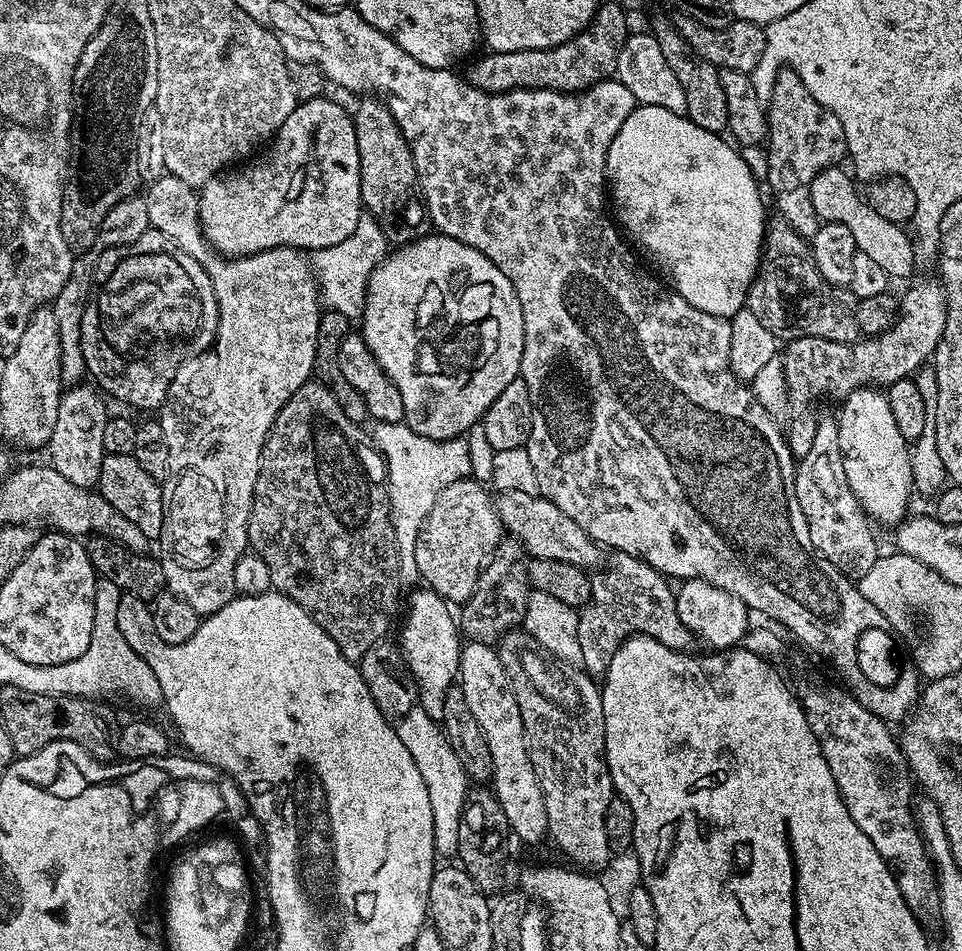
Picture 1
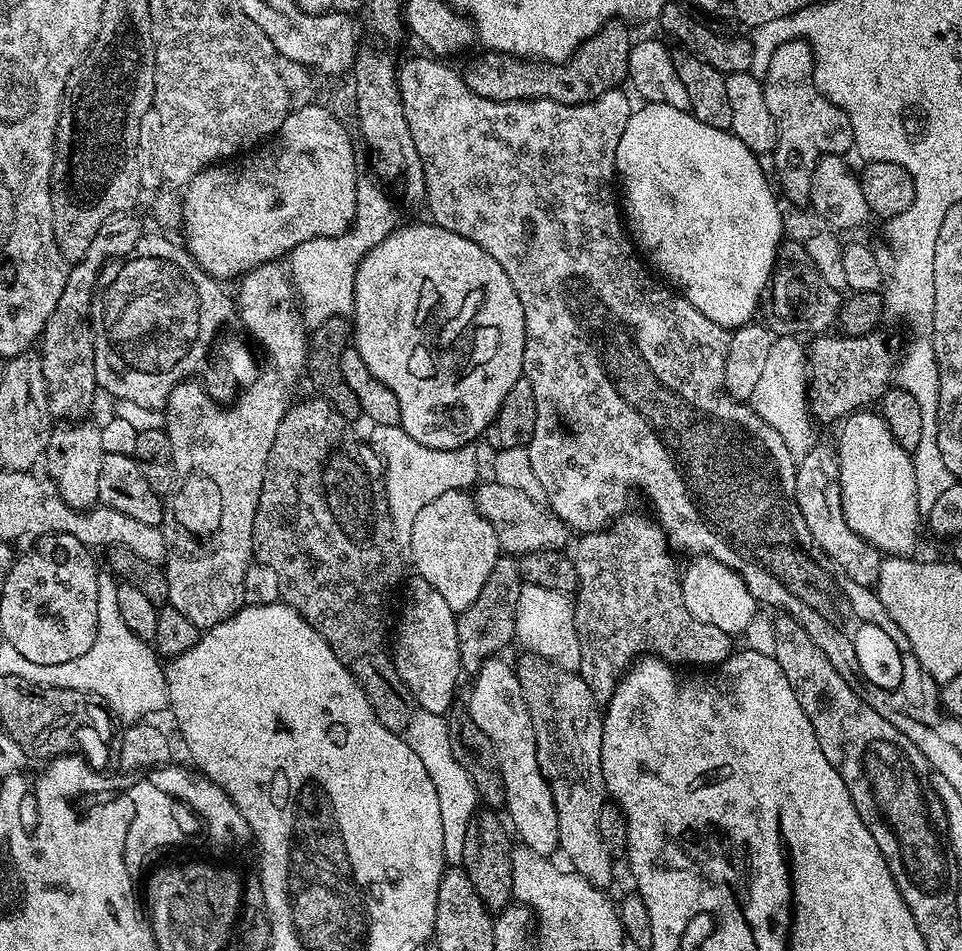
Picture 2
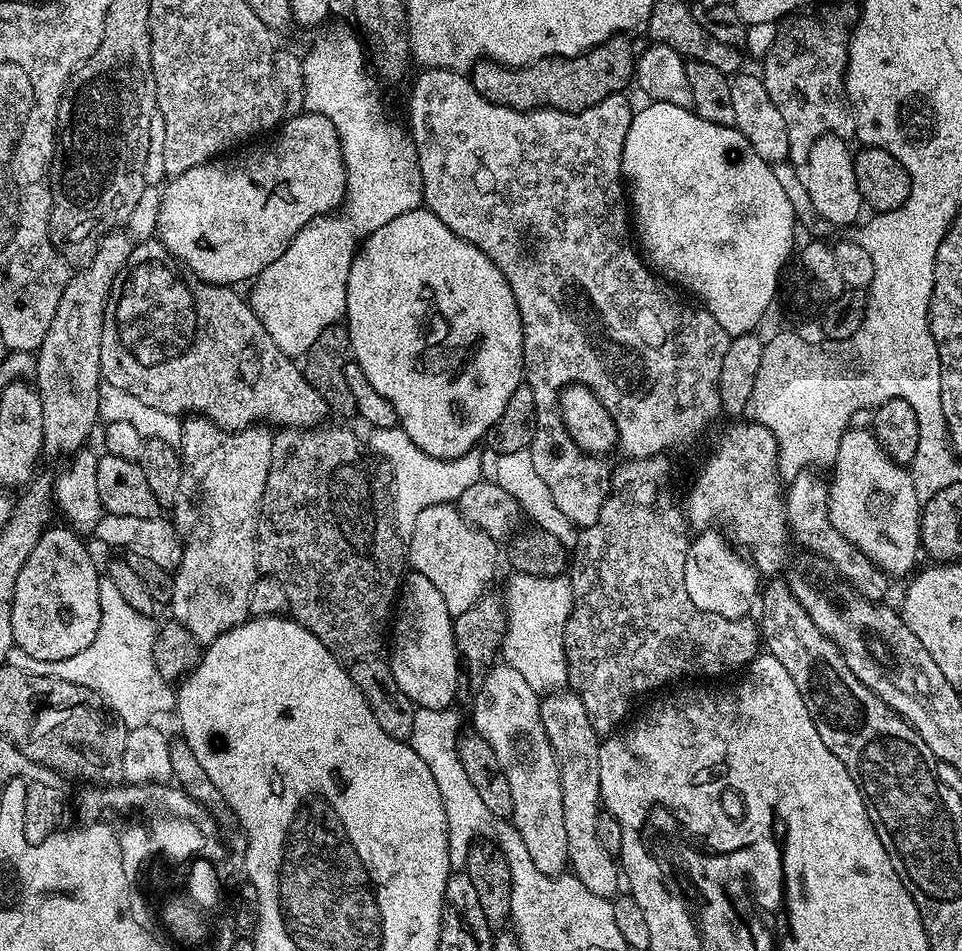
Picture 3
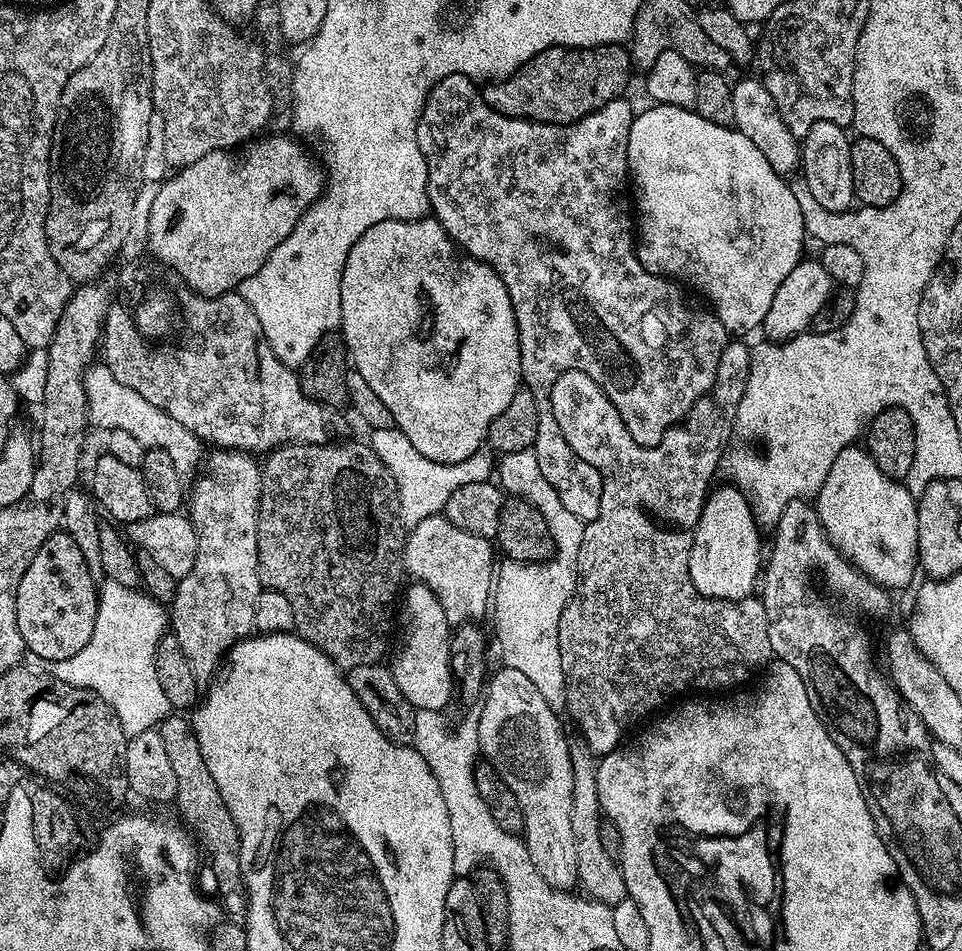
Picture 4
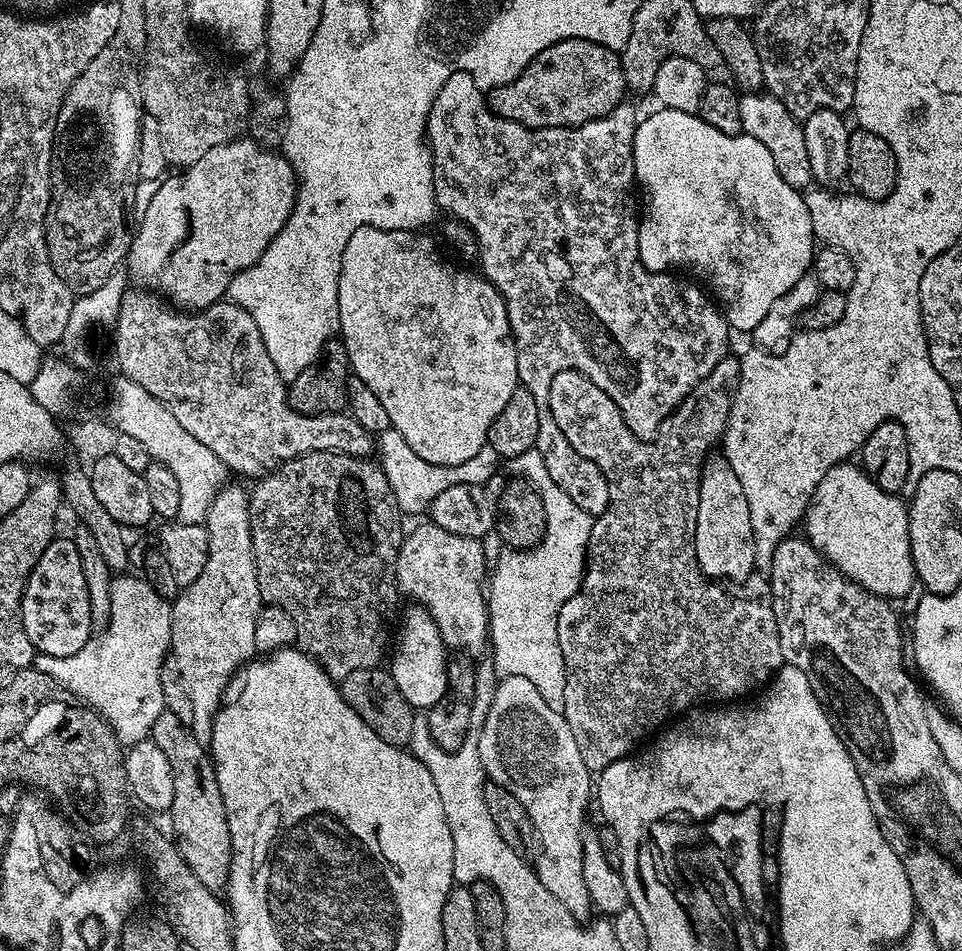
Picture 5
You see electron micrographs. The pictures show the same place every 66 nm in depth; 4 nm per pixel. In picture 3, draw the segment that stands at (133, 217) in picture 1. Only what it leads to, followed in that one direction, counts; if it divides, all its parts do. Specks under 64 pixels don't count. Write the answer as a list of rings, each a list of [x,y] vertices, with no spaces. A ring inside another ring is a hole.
[[[127,231],[107,232],[96,248],[94,258],[85,264],[69,279],[62,298],[58,301],[58,310],[54,310],[54,322],[42,338],[42,346],[35,353],[36,373],[34,387],[42,398],[42,434],[44,435],[44,452],[47,455],[60,456],[63,452],[75,454],[85,447],[88,435],[96,428],[100,414],[100,359],[102,358],[102,326],[104,309],[108,307],[108,297],[112,294],[112,283],[116,275],[132,260],[134,240],[127,236]]]

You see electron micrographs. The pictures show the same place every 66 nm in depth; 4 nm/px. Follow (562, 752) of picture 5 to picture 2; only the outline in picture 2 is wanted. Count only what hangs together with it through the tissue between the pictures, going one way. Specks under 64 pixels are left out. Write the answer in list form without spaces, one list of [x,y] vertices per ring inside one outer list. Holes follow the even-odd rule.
[[[493,658],[484,661],[474,674],[472,693],[466,709],[473,716],[479,729],[490,738],[500,763],[502,782],[505,784],[505,805],[511,827],[520,835],[519,843],[534,850],[539,856],[551,857],[560,847],[558,838],[558,812],[554,806],[548,780],[538,766],[536,739],[532,719],[522,694],[522,686],[511,663]]]

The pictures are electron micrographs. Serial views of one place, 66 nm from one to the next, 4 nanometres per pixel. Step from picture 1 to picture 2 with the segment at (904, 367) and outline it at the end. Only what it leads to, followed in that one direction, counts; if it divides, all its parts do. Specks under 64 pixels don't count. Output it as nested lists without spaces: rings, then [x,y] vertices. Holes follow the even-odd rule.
[[[875,330],[856,337],[820,334],[813,339],[815,341],[812,344],[809,343],[806,354],[809,411],[817,423],[841,421],[865,406],[875,405],[888,391],[894,380],[898,356],[892,353],[887,338],[881,332]]]

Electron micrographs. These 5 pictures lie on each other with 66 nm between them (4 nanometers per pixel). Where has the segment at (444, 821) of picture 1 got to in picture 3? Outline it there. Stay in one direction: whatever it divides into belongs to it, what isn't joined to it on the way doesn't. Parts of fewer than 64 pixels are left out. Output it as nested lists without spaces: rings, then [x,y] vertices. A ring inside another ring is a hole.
[[[417,707],[414,714],[414,730],[411,746],[430,766],[430,774],[434,774],[434,782],[438,782],[438,794],[442,794],[442,806],[446,810],[446,830],[448,831],[448,849],[453,869],[460,870],[467,865],[468,850],[481,838],[491,842],[500,836],[500,819],[486,808],[477,790],[474,790],[470,776],[459,757],[459,740],[462,735],[460,716],[455,710],[435,712]]]

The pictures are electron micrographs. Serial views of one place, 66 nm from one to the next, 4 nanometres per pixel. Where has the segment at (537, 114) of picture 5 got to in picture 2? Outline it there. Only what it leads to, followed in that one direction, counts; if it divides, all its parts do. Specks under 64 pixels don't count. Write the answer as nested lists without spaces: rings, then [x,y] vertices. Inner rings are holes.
[[[617,18],[606,22],[574,55],[559,62],[554,60],[537,60],[523,56],[511,56],[505,52],[480,50],[477,56],[469,55],[462,67],[462,75],[466,86],[478,94],[478,98],[490,98],[494,102],[514,102],[515,100],[553,100],[563,104],[585,104],[597,100],[602,94],[615,92],[621,87],[620,83],[628,80],[628,59],[634,43],[634,36],[628,33],[629,25]]]

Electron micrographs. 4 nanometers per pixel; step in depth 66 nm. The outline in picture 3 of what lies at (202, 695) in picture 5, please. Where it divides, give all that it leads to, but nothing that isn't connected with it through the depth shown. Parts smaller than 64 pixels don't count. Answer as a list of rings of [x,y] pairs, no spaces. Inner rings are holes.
[[[192,414],[183,421],[180,430],[180,443],[178,445],[182,478],[178,482],[178,498],[170,508],[170,512],[172,512],[170,513],[170,519],[176,526],[176,532],[180,535],[180,542],[184,546],[184,553],[180,559],[179,568],[175,569],[172,576],[172,602],[170,611],[172,611],[171,619],[177,624],[186,626],[186,630],[190,630],[190,634],[194,634],[194,638],[202,646],[211,644],[213,640],[218,639],[222,634],[226,634],[234,626],[238,626],[249,619],[250,590],[254,590],[254,582],[258,579],[256,520],[260,517],[260,503],[264,497],[266,478],[268,477],[270,462],[272,461],[272,438],[273,433],[264,426],[249,426],[240,428],[236,432],[227,432],[225,428],[218,427],[212,420],[207,420],[205,416]]]

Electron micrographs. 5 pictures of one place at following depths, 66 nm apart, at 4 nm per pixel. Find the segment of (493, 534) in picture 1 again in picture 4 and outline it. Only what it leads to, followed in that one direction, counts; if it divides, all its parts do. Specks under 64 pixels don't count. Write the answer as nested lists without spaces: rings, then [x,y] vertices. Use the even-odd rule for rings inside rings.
[[[435,514],[433,516],[428,516],[422,518],[417,525],[414,525],[410,528],[410,531],[407,533],[406,539],[404,541],[404,567],[406,569],[407,575],[411,577],[413,581],[424,584],[429,587],[430,590],[434,592],[437,596],[438,602],[442,604],[442,610],[445,611],[445,616],[448,619],[449,623],[452,626],[459,626],[461,624],[467,624],[469,622],[479,621],[481,618],[480,615],[485,611],[486,613],[490,608],[490,597],[494,592],[494,563],[492,564],[492,548],[494,552],[494,544],[491,539],[487,536],[479,536],[478,534],[470,534],[466,530],[462,530],[458,526],[454,526],[454,522],[450,522],[442,514]]]

